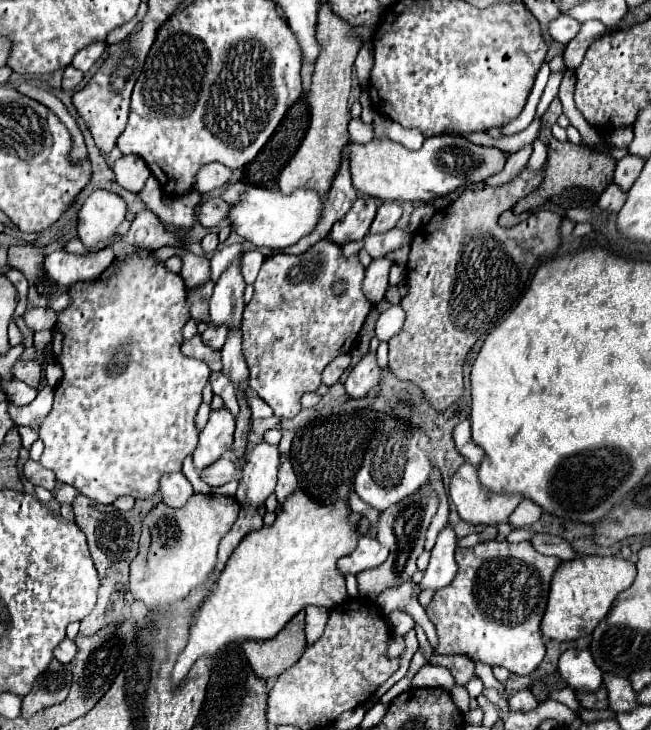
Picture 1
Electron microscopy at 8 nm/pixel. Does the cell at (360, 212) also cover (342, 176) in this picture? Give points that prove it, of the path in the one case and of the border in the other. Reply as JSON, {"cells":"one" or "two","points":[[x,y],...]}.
{"cells":"two","points":[[328,238],[329,233],[333,228],[333,225],[337,221],[340,221],[349,212],[349,209],[351,209],[353,203],[358,199],[359,195]]}

